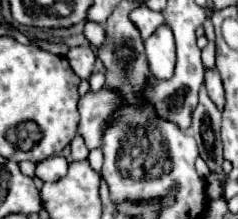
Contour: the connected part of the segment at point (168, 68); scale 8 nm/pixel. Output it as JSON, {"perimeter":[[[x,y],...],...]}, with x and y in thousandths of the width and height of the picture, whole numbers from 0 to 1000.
{"perimeter":[[[710,114],[660,123],[651,151],[626,178],[609,178],[609,242],[618,242],[618,297],[651,352],[710,361],[710,342],[727,342],[735,178]]]}

